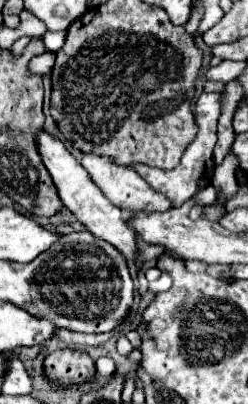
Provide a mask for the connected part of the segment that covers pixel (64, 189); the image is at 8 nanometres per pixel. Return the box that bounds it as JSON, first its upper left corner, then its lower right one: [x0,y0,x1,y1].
[38,131,138,261]

